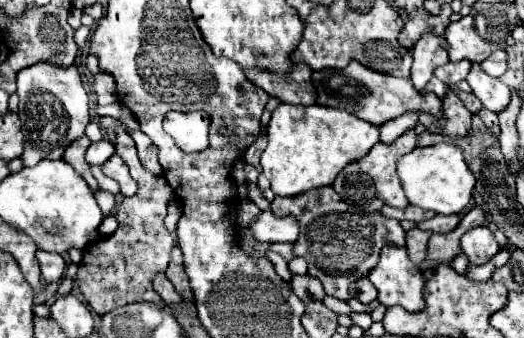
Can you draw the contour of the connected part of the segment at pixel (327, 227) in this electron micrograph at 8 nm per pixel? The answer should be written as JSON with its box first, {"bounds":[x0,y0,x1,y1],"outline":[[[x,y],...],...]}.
{"bounds":[271,186,405,302],"outline":[[[331,186],[315,188],[299,196],[275,196],[271,210],[277,216],[293,214],[297,218],[301,232],[293,246],[295,256],[303,256],[307,260],[307,274],[321,280],[327,296],[345,302],[349,298],[349,284],[367,276],[367,272],[377,264],[383,244],[405,244],[405,232],[397,220],[385,218],[381,212],[363,212],[361,208],[345,204]]]}

